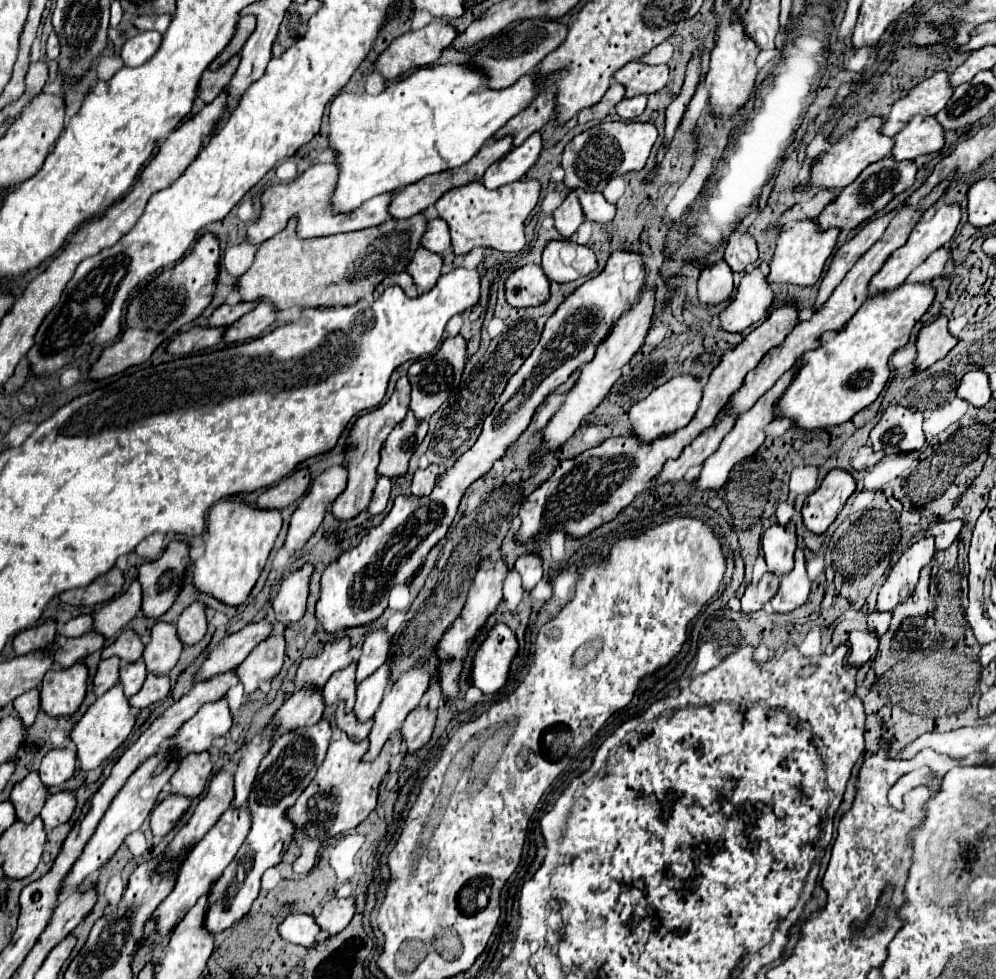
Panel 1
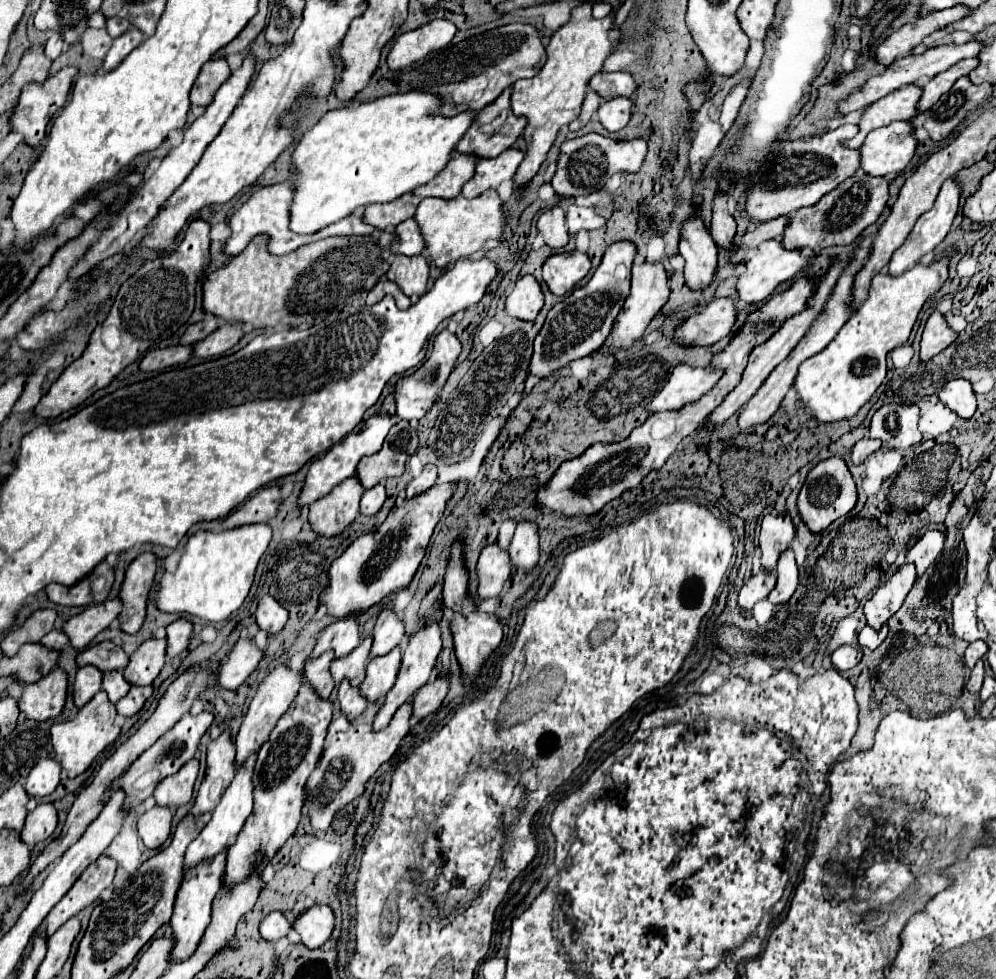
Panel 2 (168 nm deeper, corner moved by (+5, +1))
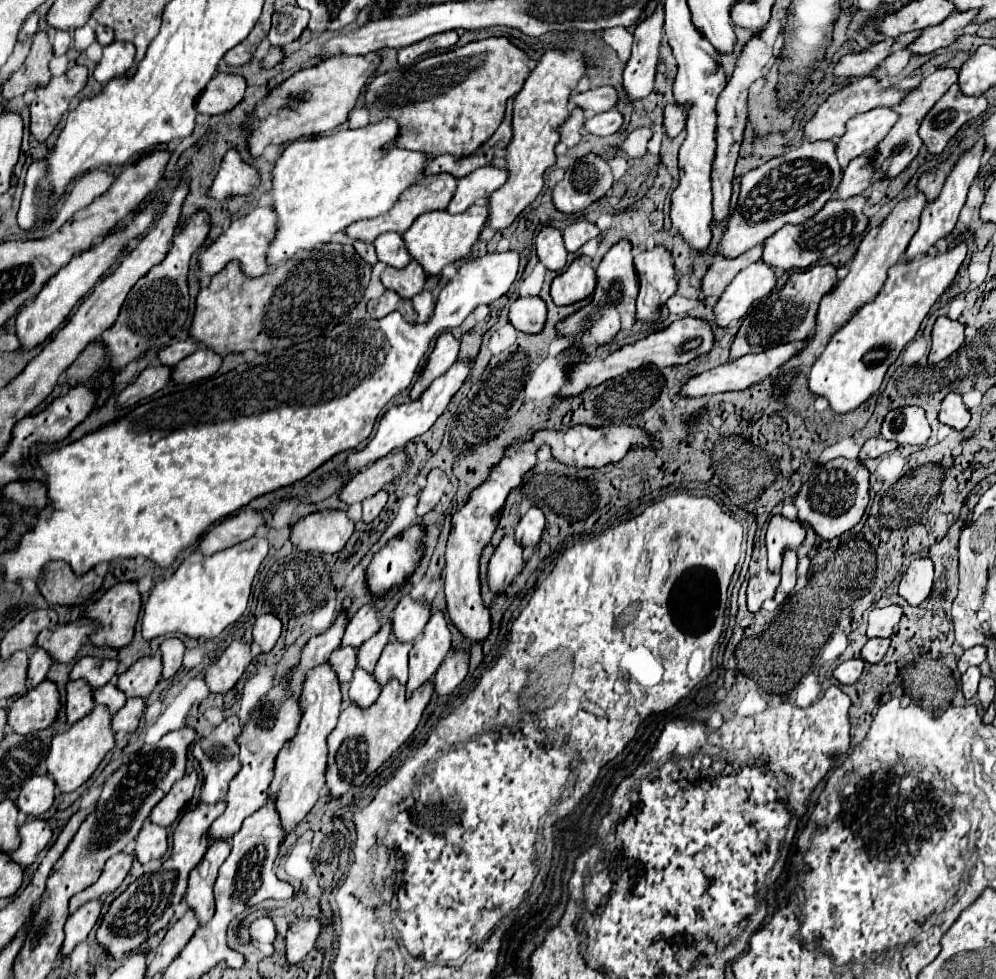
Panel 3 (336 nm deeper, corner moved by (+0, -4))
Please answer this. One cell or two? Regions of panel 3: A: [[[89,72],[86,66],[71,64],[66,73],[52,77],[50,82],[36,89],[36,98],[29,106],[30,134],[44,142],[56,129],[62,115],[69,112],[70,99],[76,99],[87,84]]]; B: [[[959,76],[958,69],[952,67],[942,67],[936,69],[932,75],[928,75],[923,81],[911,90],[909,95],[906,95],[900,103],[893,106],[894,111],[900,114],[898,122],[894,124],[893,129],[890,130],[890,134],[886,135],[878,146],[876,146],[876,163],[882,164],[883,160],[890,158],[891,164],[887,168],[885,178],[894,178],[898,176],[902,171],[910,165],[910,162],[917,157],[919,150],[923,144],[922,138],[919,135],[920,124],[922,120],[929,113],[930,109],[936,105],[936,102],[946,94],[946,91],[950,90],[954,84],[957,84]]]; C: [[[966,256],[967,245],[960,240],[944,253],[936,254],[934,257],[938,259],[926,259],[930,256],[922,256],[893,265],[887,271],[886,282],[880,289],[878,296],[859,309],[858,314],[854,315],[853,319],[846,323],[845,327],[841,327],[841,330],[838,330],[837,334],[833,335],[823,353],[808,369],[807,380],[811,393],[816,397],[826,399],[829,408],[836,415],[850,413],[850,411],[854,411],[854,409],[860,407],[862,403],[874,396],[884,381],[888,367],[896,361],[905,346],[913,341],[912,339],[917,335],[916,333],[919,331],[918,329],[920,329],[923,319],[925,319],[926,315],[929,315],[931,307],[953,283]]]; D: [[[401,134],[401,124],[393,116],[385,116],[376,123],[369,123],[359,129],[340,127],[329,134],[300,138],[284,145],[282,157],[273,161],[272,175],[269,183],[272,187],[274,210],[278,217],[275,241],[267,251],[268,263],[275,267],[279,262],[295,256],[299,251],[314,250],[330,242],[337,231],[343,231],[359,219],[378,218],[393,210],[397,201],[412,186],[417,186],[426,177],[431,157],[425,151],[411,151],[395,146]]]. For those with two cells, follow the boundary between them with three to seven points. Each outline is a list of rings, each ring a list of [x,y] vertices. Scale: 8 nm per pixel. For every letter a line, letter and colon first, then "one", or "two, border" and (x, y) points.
A: one
B: one
C: one
D: one

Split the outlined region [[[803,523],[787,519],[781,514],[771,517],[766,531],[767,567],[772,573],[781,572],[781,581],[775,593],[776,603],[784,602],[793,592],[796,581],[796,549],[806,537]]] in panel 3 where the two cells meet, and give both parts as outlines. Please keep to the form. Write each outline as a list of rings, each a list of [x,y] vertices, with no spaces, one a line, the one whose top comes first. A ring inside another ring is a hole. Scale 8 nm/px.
[[[781,514],[771,517],[766,531],[767,567],[772,573],[781,572],[783,556],[786,550],[796,550],[806,537],[803,523],[787,519]]]
[[[786,550],[783,556],[783,562],[781,566],[781,581],[778,586],[777,593],[775,593],[776,603],[781,604],[784,602],[788,594],[793,592],[796,581],[796,550]]]

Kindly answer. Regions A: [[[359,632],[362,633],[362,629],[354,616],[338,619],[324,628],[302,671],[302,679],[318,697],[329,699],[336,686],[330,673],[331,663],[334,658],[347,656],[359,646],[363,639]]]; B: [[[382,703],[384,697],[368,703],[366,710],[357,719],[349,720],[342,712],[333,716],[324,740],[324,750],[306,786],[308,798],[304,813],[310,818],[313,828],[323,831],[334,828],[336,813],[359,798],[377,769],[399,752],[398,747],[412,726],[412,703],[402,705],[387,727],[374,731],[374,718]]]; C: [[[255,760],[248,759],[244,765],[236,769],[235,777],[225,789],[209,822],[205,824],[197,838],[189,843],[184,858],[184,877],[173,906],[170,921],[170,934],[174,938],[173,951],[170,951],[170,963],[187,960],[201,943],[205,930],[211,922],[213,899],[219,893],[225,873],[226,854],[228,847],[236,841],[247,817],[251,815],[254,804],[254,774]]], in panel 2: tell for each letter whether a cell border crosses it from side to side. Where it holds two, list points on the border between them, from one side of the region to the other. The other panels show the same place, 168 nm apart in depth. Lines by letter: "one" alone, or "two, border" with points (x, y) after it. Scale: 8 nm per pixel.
A: two, border (336, 657), (330, 649), (327, 649), (317, 657), (309, 658)
B: one
C: two, border (225, 850), (222, 849), (214, 856), (196, 864), (185, 872)

